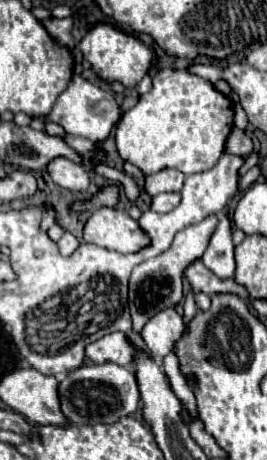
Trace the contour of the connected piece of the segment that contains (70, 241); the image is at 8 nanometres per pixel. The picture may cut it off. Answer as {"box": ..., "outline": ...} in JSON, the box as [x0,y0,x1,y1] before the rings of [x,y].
{"box":[57,232,79,256],"outline":[[[65,232],[57,244],[59,244],[59,252],[61,252],[63,256],[71,256],[71,254],[77,250],[79,240],[77,240],[71,232]]]}

